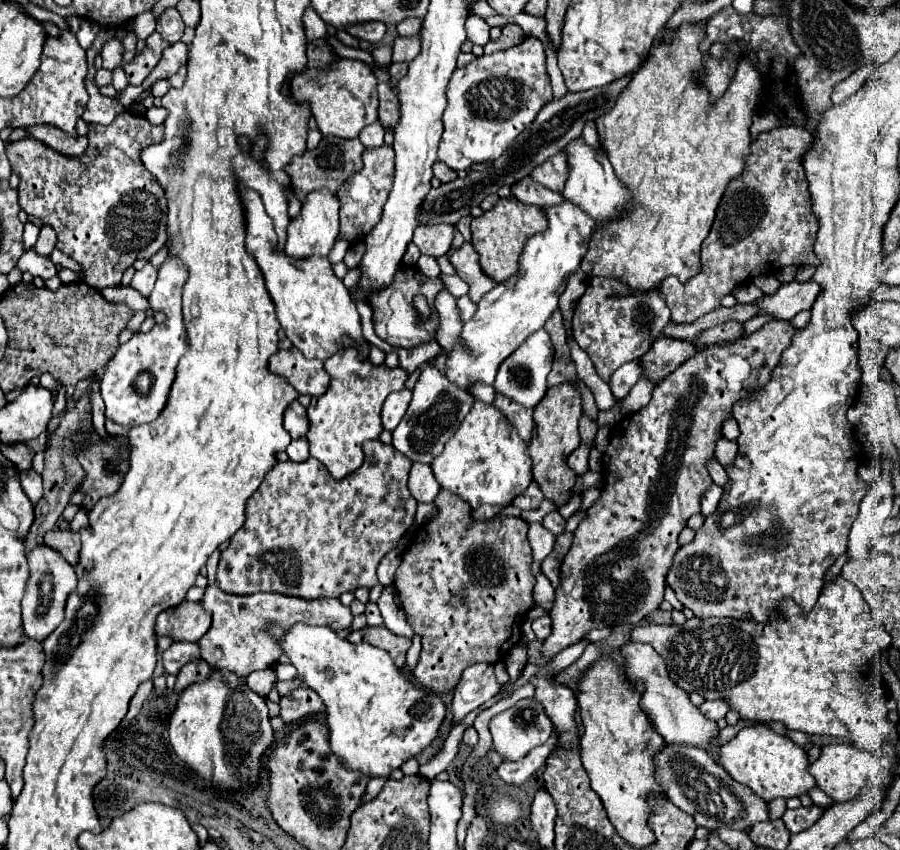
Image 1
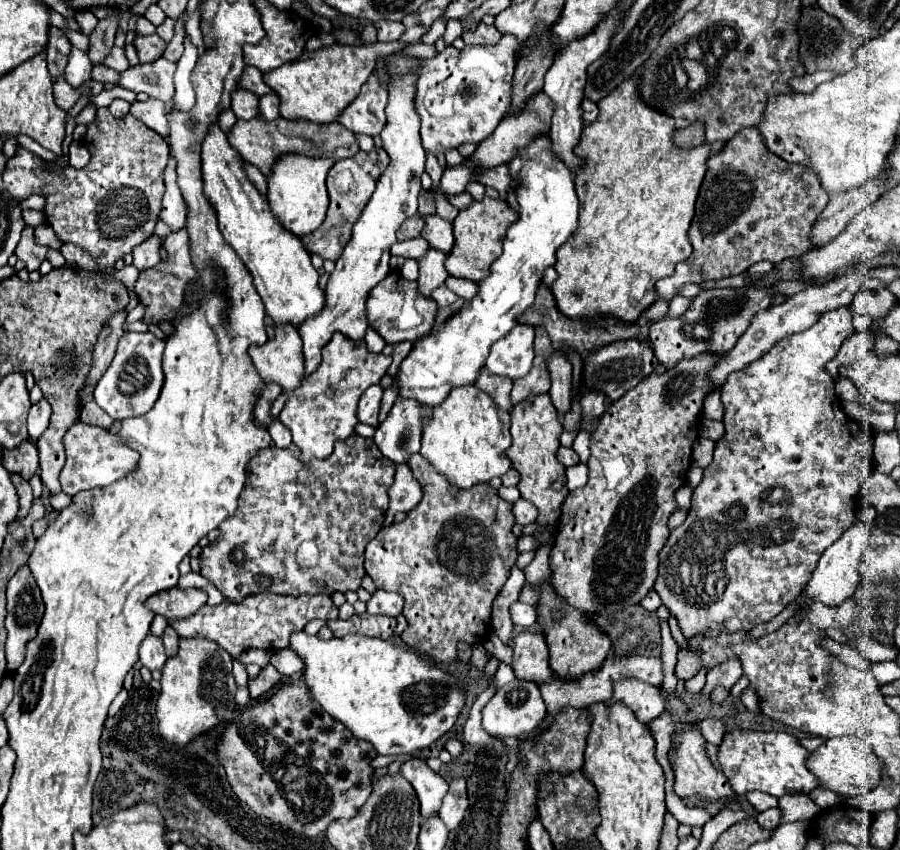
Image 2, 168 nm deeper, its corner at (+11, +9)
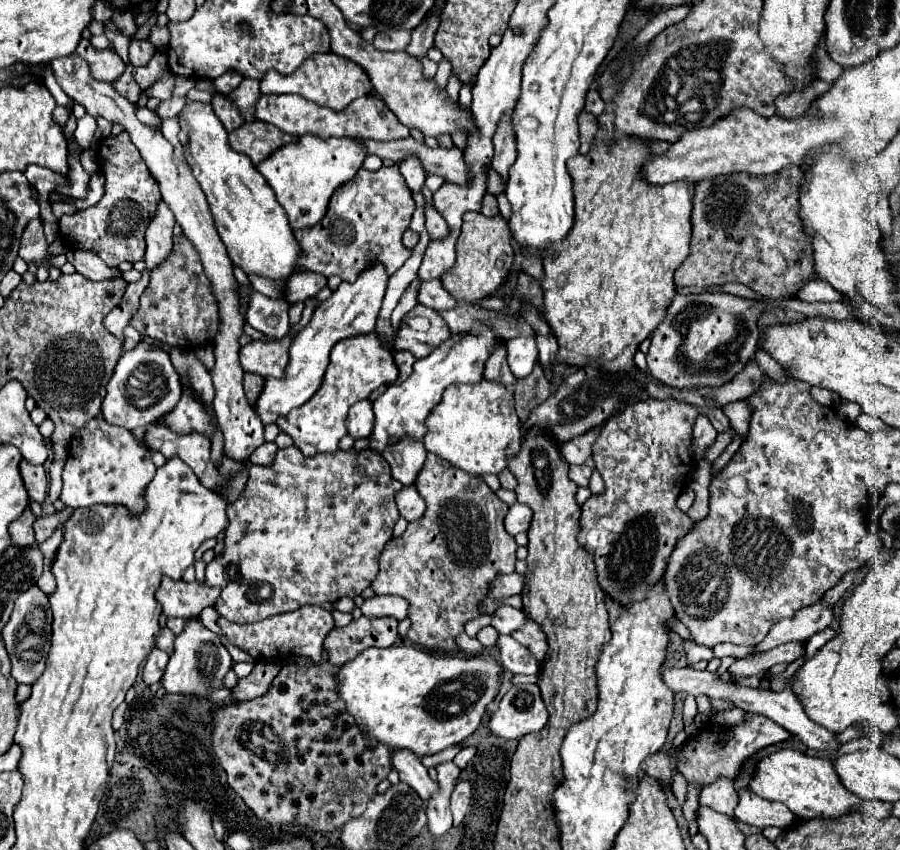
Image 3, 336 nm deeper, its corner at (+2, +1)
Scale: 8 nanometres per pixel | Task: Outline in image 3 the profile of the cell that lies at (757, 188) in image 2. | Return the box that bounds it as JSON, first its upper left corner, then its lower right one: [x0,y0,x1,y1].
[675,167,813,299]

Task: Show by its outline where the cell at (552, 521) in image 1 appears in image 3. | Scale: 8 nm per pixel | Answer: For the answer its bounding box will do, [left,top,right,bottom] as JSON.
[505,503,533,535]

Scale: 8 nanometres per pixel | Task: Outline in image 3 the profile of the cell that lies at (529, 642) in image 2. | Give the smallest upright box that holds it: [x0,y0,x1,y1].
[511,617,547,661]

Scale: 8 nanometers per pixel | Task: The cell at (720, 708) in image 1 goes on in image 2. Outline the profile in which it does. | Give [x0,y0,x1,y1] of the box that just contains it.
[702,659,742,697]

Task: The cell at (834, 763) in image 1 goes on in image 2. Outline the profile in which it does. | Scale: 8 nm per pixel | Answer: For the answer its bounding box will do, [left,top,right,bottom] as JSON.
[806,737,882,797]

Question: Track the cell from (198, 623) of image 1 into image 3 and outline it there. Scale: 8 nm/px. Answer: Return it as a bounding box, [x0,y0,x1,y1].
[155,577,219,619]

